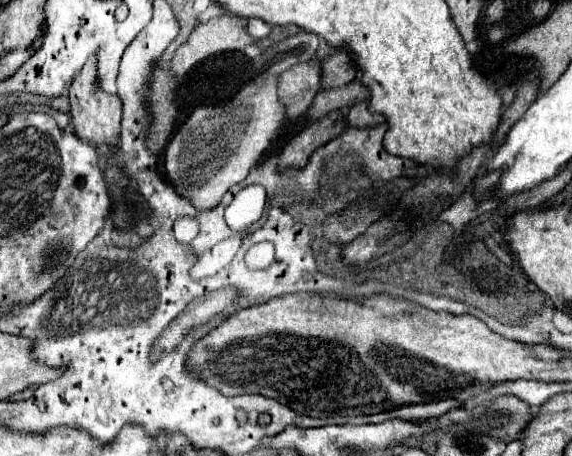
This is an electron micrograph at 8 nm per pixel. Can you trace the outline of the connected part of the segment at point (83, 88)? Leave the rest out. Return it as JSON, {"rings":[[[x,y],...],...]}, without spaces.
{"rings":[[[87,59],[81,73],[73,79],[69,87],[71,95],[71,117],[73,129],[79,139],[89,139],[89,143],[101,147],[117,147],[119,145],[119,127],[121,127],[121,99],[117,95],[109,95],[97,87],[97,59]]]}

